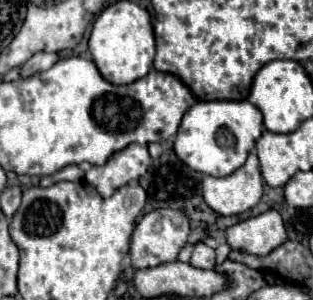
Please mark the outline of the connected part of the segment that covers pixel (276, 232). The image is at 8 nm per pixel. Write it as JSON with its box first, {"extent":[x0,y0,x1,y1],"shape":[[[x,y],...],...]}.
{"extent":[225,209,287,255],"shape":[[[269,209],[257,217],[249,217],[229,227],[225,231],[225,237],[231,249],[267,255],[287,241],[287,231],[281,215],[275,209]]]}

